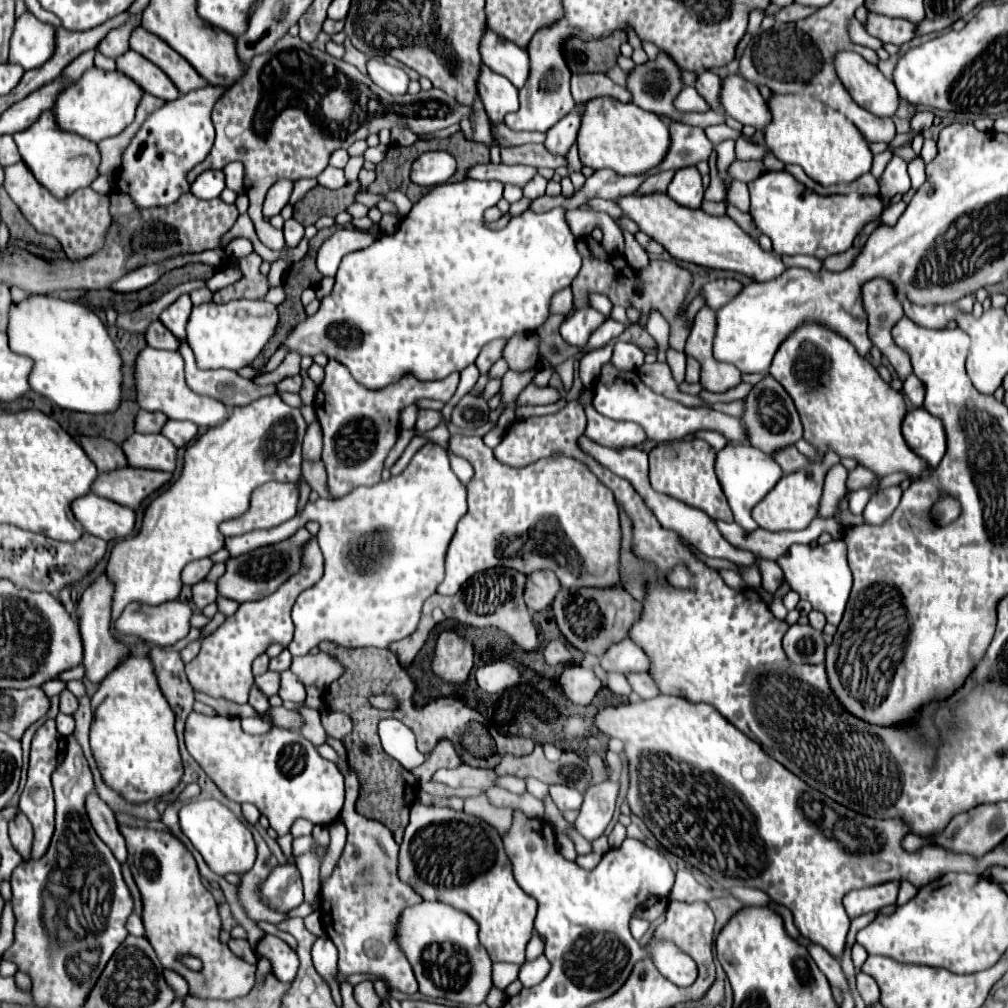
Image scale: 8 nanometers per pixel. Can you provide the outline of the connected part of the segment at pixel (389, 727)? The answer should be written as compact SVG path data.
M393 718L383 719L378 729L384 751L398 759L408 771L420 767L426 761L426 755L416 749L412 729L408 729L401 721Z

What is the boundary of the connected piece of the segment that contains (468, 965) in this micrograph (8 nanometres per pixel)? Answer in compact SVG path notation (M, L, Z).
M422 901L400 913L396 925L396 943L408 955L420 993L428 997L444 997L460 1005L480 1005L492 985L492 961L478 941L478 925L466 913L438 903Z

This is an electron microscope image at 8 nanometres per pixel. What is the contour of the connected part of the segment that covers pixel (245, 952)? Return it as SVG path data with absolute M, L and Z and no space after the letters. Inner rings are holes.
M230 939L230 941L228 941L228 947L232 949L232 953L236 953L238 957L242 957L244 961L248 961L248 963L252 963L252 965L258 963L256 953L254 953L254 949L250 947L250 943L248 943L246 939Z

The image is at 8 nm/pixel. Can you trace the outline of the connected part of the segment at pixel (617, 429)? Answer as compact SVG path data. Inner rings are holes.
M592 403L584 405L584 411L588 417L586 435L604 447L618 449L618 447L628 447L628 445L640 445L646 441L644 429L636 423L620 423L620 421L606 419L600 413L596 413Z

